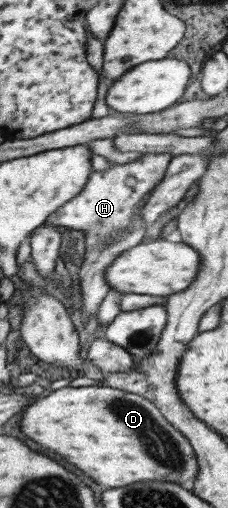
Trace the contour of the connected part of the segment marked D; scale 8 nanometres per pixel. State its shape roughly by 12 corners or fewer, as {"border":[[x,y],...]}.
{"border":[[68,385],[19,432],[103,488],[192,492],[191,445],[138,394]]}

